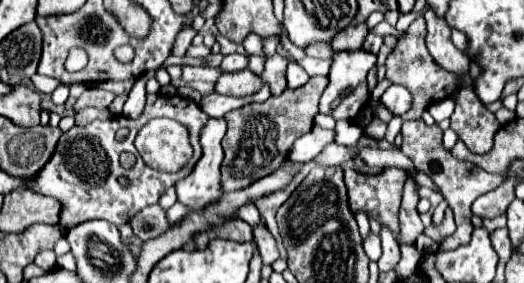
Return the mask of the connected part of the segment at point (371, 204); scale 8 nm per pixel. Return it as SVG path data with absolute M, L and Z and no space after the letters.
M348 168L344 172L344 180L346 180L346 188L348 188L348 206L350 206L350 210L354 214L362 210L368 218L374 218L382 226L388 226L392 236L398 240L400 238L398 210L400 210L400 200L402 200L404 178L406 178L406 172L400 170L400 168L386 168L380 174L364 174L364 172Z

